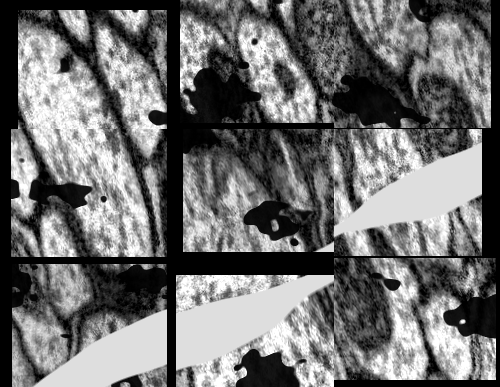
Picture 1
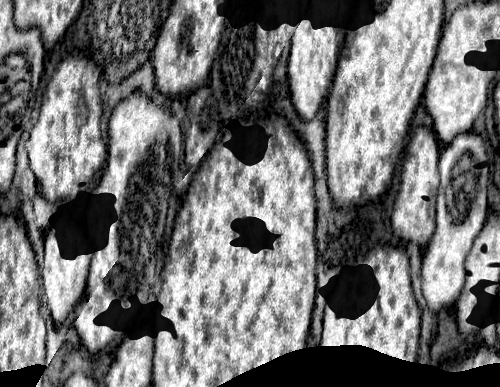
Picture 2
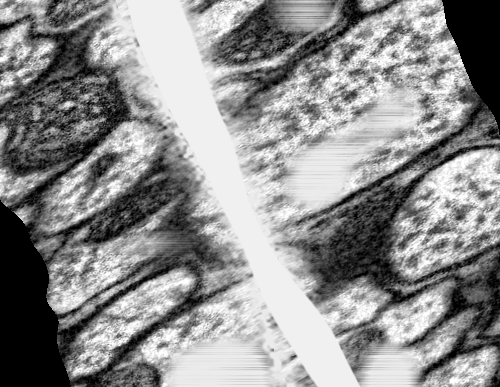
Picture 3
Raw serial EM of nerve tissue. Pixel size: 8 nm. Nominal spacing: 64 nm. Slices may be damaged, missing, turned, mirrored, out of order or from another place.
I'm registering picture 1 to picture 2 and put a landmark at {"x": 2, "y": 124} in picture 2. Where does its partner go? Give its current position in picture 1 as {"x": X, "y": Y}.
{"x": 447, "y": 139}

